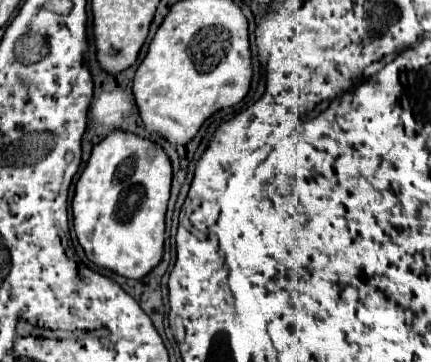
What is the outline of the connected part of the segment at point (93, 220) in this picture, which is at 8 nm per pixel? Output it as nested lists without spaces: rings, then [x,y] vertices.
[[[115,128],[93,146],[71,202],[75,234],[91,262],[127,278],[143,278],[161,262],[171,178],[167,152],[139,134]]]

